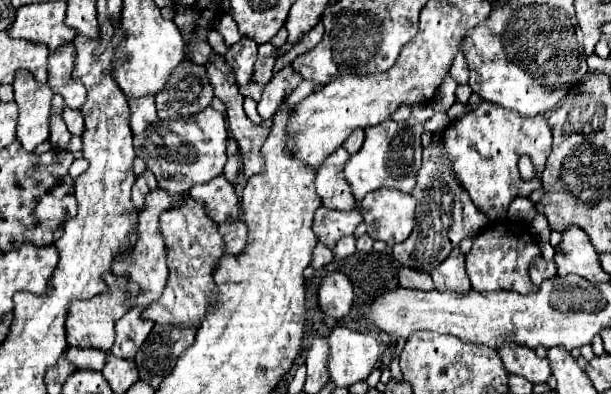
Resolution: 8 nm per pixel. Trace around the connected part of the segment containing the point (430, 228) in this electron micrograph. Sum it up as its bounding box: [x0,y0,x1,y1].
[394,140,488,272]

